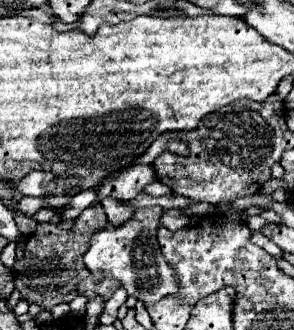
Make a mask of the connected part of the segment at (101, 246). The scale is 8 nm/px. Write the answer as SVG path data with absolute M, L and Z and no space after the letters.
M160 206L152 208L138 208L134 218L128 220L124 226L114 228L108 224L108 228L96 232L92 236L90 250L84 254L84 264L86 268L94 274L94 280L98 282L102 276L118 280L122 288L126 288L128 296L134 296L136 300L148 304L156 304L168 294L178 292L178 276L176 270L164 260L156 232L160 226L160 216L162 216Z

